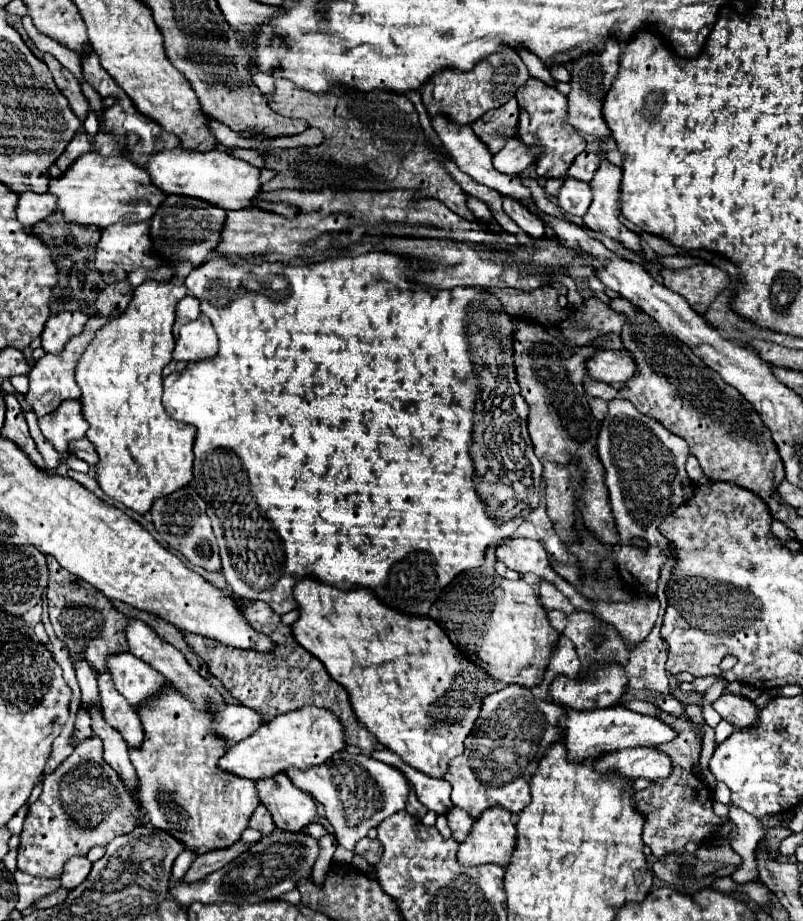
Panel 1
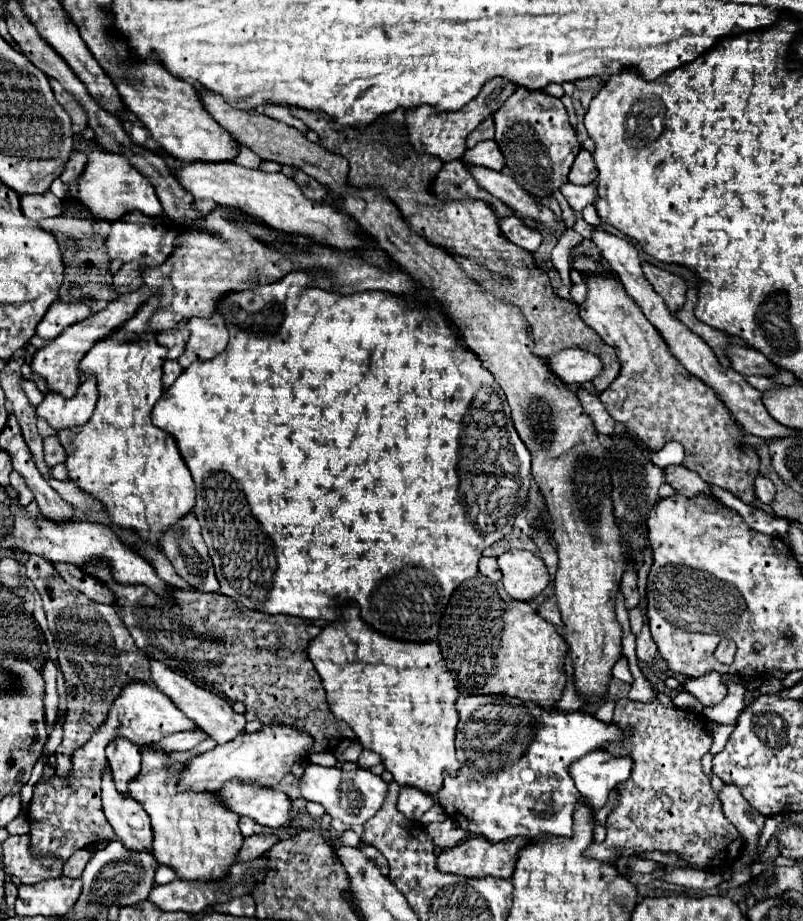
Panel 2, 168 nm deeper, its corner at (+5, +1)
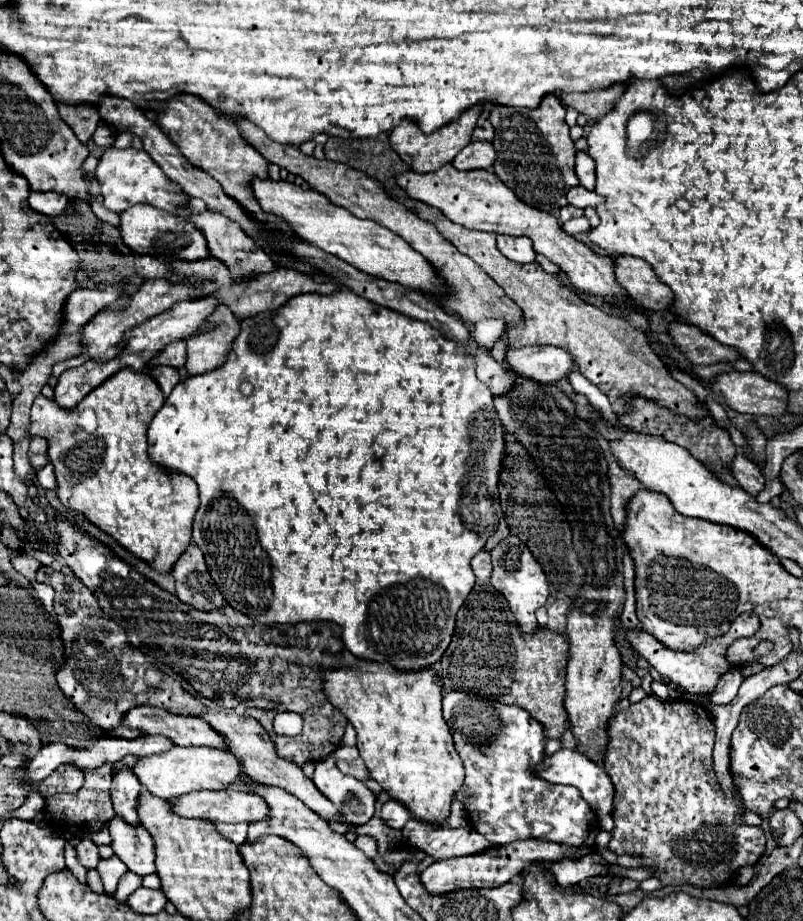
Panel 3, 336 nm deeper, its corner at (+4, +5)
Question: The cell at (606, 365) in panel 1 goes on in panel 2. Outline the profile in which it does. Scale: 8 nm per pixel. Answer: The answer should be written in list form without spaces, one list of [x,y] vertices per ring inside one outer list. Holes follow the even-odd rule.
[[[561,350],[553,356],[543,358],[549,364],[549,370],[563,382],[563,384],[583,384],[589,382],[601,372],[601,360],[585,350]]]

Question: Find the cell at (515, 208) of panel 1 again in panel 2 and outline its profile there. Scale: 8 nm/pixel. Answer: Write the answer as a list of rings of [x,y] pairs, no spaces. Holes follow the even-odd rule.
[[[515,216],[499,220],[499,228],[501,228],[501,232],[505,234],[505,238],[509,242],[513,242],[515,246],[519,246],[519,248],[523,248],[527,252],[535,252],[539,248],[539,244],[541,244],[541,234],[531,230],[531,228],[527,228]]]

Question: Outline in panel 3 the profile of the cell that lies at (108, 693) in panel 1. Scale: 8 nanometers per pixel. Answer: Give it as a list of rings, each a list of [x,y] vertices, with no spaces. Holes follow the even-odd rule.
[[[122,766],[118,768],[118,772],[114,774],[112,780],[112,788],[110,788],[110,796],[112,796],[112,804],[114,804],[114,812],[118,816],[122,816],[126,822],[130,824],[138,824],[138,814],[136,814],[136,798],[140,794],[144,786],[140,784],[140,780],[134,776],[130,766]]]

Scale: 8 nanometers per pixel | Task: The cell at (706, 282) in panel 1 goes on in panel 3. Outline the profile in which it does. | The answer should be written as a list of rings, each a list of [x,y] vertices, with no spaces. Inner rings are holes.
[[[618,256],[616,258],[616,280],[644,310],[666,310],[674,296],[672,290],[658,280],[654,268],[636,256]]]

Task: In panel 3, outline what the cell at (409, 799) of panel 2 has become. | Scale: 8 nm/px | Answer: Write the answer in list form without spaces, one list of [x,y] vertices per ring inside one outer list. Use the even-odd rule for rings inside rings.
[[[390,800],[390,802],[386,802],[384,806],[382,806],[382,820],[386,820],[386,824],[390,826],[390,828],[396,828],[396,830],[400,830],[400,828],[404,828],[404,824],[408,822],[408,820],[412,820],[412,812],[402,804],[402,802],[398,802],[398,800]]]

